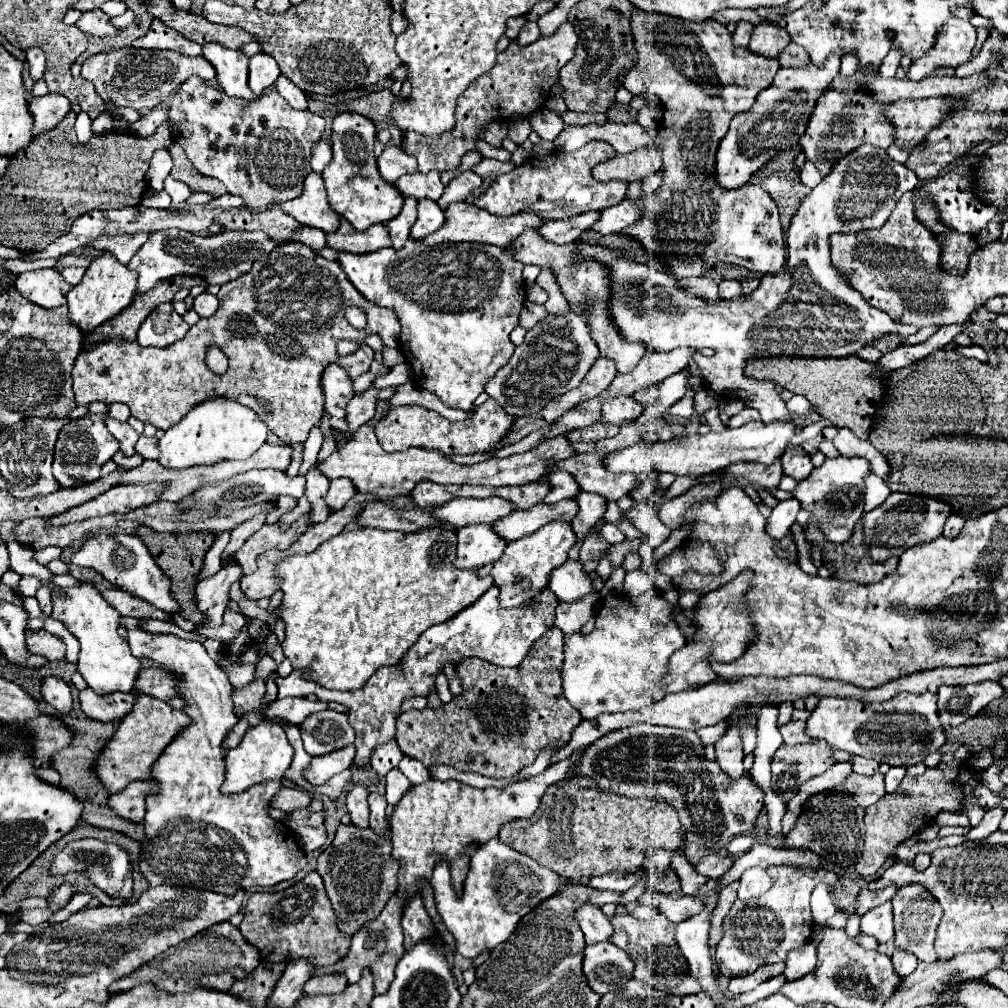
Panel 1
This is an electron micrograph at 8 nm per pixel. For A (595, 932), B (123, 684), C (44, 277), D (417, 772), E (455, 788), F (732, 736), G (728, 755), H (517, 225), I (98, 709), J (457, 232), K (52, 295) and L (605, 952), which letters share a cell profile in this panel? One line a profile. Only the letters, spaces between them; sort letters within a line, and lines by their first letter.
A
B
C K
D
E
F G
H J
I
L

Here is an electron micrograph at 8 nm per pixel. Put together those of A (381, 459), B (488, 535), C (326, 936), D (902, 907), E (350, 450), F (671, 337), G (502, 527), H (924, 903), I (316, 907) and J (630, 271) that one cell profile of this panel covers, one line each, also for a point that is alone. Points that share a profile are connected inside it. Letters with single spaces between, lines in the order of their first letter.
A E
B
C I
D H
F J
G

